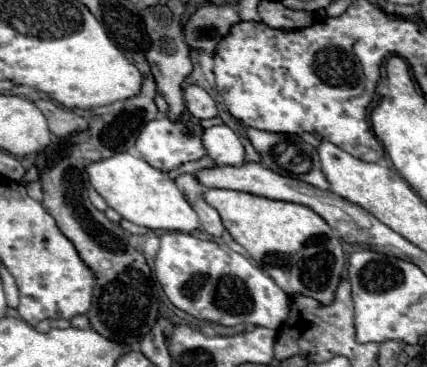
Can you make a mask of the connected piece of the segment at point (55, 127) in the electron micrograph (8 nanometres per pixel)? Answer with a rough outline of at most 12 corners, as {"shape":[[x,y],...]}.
{"shape":[[52,101],[34,105],[44,113],[50,133],[66,137],[88,127],[80,115]]}

